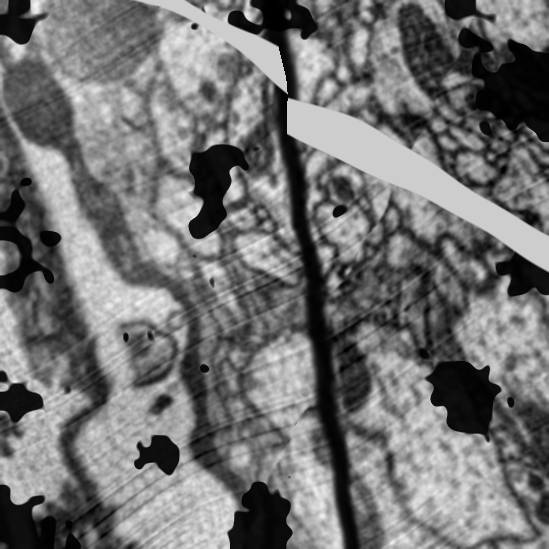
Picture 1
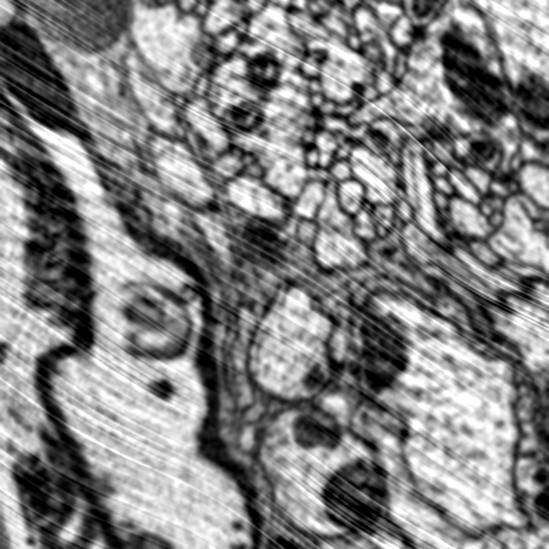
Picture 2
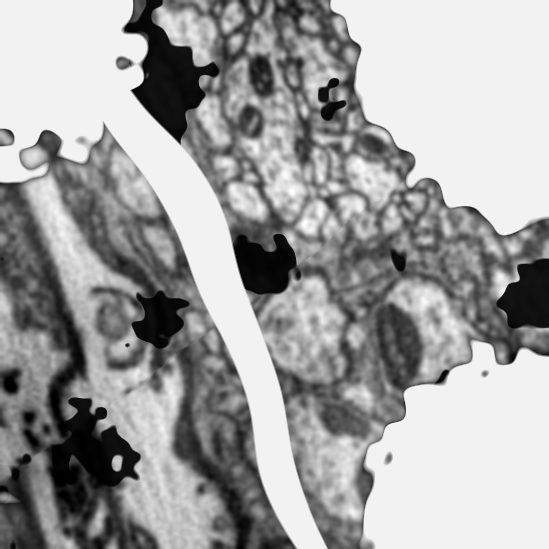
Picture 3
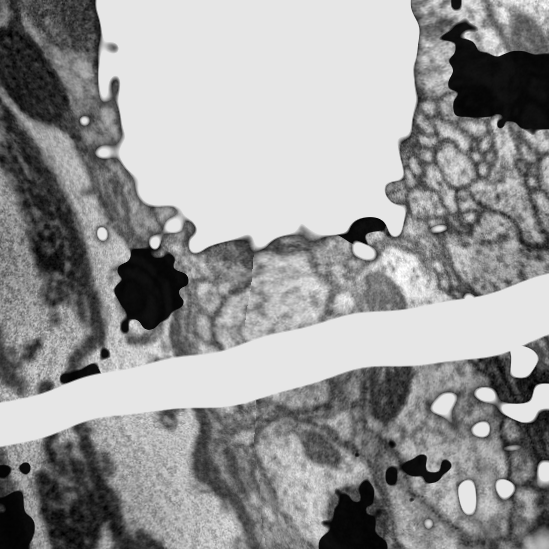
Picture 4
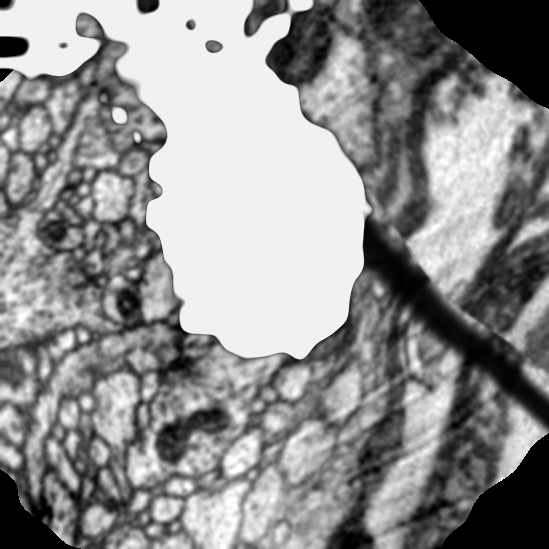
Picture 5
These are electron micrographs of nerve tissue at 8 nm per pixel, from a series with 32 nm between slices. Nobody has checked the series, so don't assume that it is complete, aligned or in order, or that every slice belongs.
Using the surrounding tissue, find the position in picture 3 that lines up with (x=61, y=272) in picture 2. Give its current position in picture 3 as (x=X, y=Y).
(x=37, y=285)

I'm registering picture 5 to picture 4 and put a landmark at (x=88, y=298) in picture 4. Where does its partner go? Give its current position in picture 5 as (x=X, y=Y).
(x=467, y=380)

